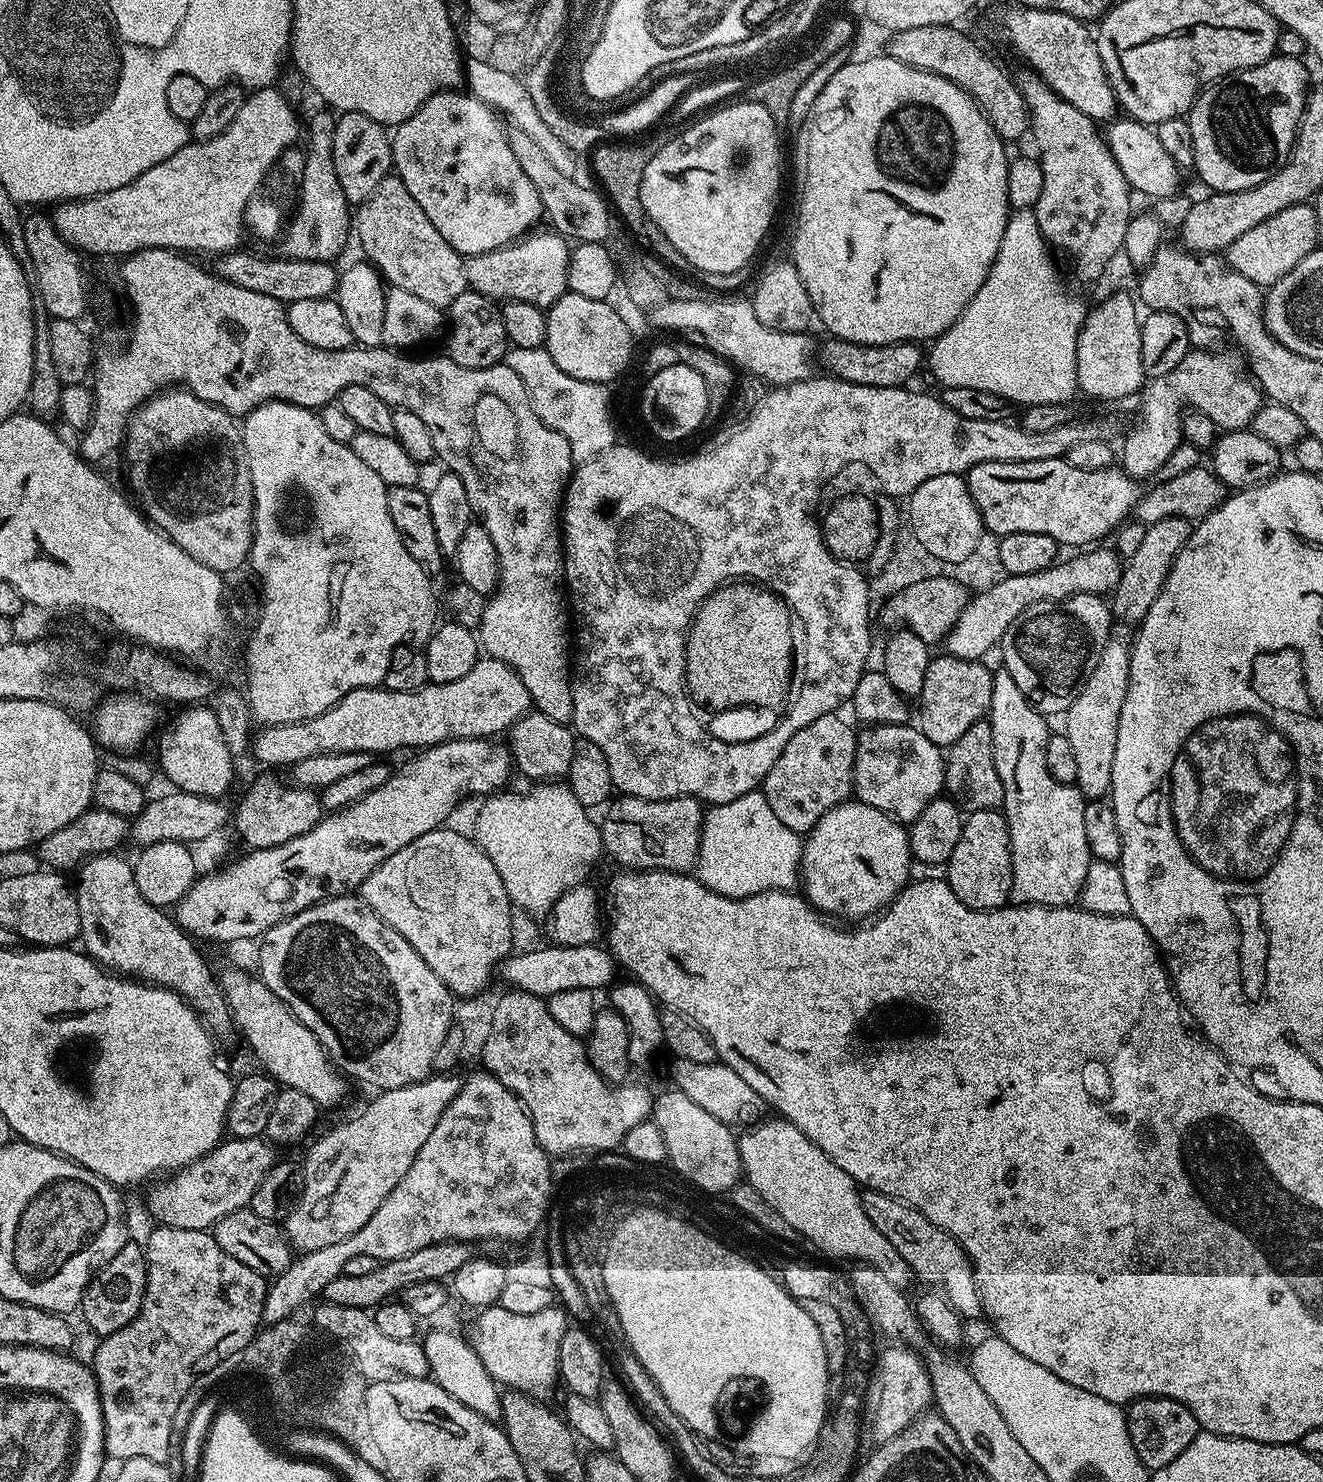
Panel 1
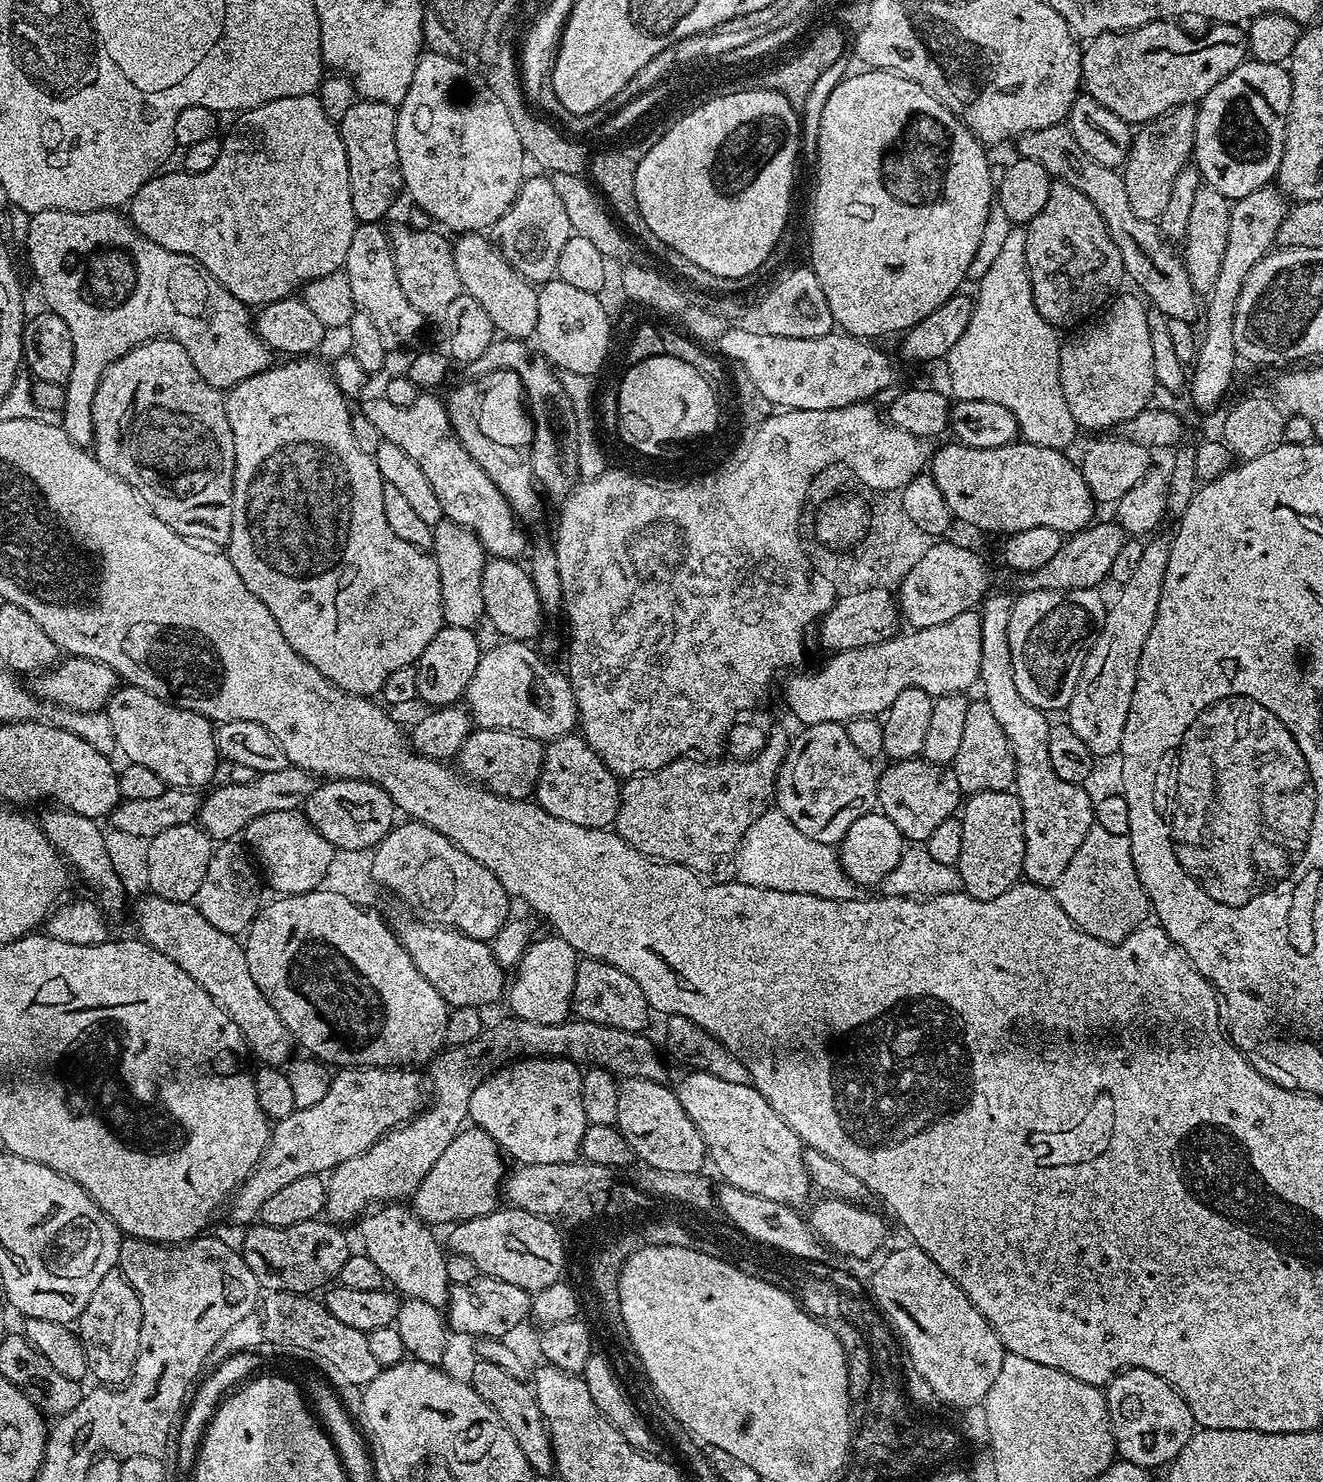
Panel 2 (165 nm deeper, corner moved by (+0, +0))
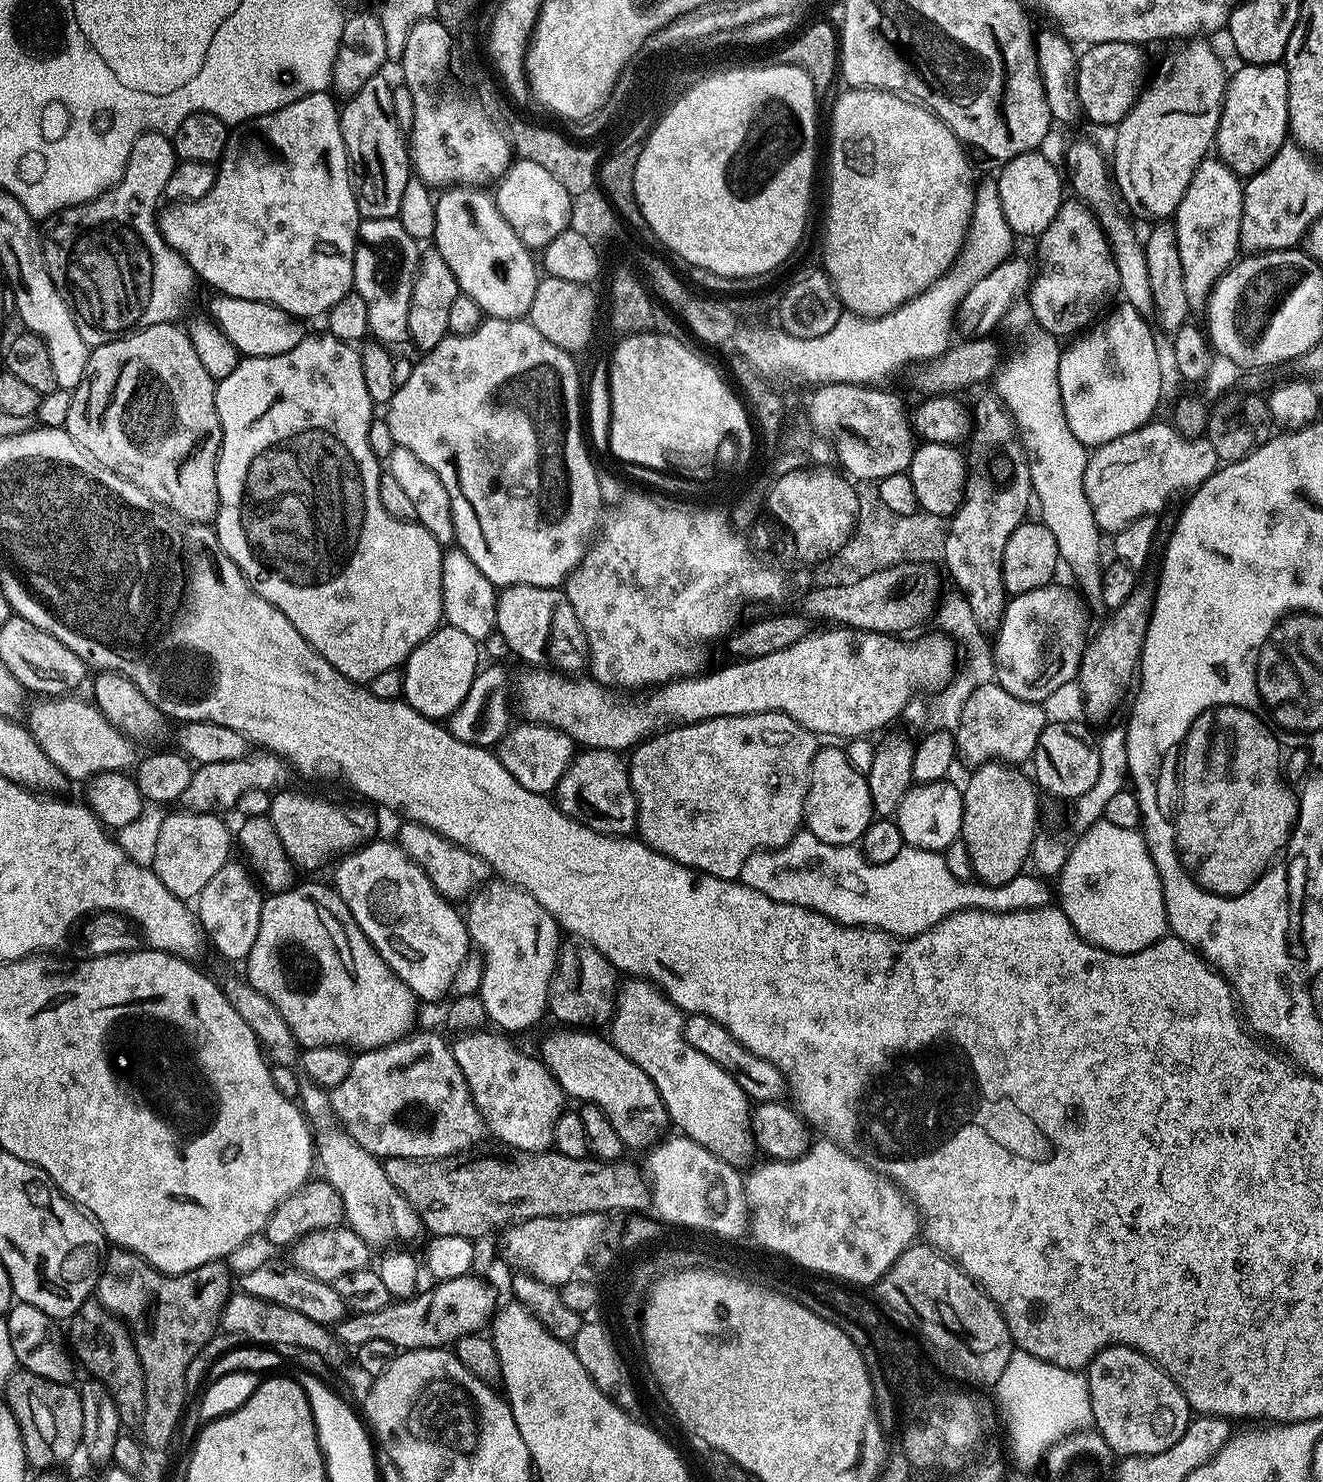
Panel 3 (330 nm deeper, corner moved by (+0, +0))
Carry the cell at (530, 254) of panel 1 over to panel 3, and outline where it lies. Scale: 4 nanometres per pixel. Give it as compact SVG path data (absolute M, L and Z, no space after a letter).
M519 158L513 159L495 188L494 199L502 218L506 218L510 230L518 234L528 249L543 250L554 238L558 238L558 234L569 231L573 196L544 167Z

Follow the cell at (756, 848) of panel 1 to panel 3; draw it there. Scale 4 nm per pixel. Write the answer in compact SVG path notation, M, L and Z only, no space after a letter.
M801 830L786 846L775 850L755 852L746 860L738 877L739 883L774 898L774 902L786 902L802 906L822 914L837 924L846 924L854 928L871 928L888 932L891 936L907 938L929 932L936 924L956 912L965 912L968 908L980 908L983 912L1031 912L1033 909L1047 908L1053 903L1053 889L1047 888L1039 875L1021 874L1010 878L1005 884L986 885L954 878L946 866L943 855L925 848L904 847L898 858L890 862L872 864L859 847L846 844L827 844L807 830Z

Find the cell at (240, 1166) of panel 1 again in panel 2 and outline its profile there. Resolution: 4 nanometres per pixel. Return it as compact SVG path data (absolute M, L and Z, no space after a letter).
M340 1068L332 1077L330 1090L326 1090L325 1096L315 1106L297 1108L286 1118L275 1121L264 1153L256 1163L256 1169L230 1197L233 1222L244 1224L243 1226L251 1225L260 1215L262 1202L266 1202L266 1198L271 1198L277 1190L282 1190L282 1186L294 1182L294 1178L331 1173L332 1169L337 1168L342 1162L374 1146L374 1142L381 1140L393 1128L407 1124L422 1108L420 1080L412 1072L415 1071L401 1071L398 1068Z

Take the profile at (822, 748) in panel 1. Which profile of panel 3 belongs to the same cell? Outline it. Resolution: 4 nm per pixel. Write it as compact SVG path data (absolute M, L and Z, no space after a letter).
M821 747L816 753L812 763L812 777L808 783L808 793L804 799L803 823L807 831L813 832L816 837L827 844L855 845L863 837L864 831L872 825L874 813L871 804L870 786L867 775L854 766L850 766L850 758L843 747L824 748Z

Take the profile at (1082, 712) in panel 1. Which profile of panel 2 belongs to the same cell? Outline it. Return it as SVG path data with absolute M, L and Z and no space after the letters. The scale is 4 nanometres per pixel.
M1160 535L1151 537L1144 545L1142 557L1131 578L1119 589L1118 598L1107 605L1104 625L1098 634L1098 642L1090 650L1084 663L1074 698L1066 709L1066 723L1086 742L1093 757L1115 757L1122 746L1122 734L1126 730L1126 714L1130 714L1130 702L1134 698L1136 671L1142 658L1142 646L1154 626L1161 601L1162 582L1169 566L1171 539Z

